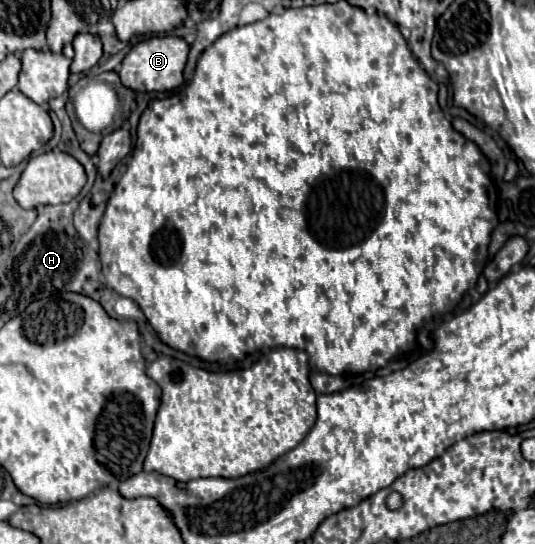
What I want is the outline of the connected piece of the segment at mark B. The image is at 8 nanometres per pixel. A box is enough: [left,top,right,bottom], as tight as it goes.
[118,37,188,91]

